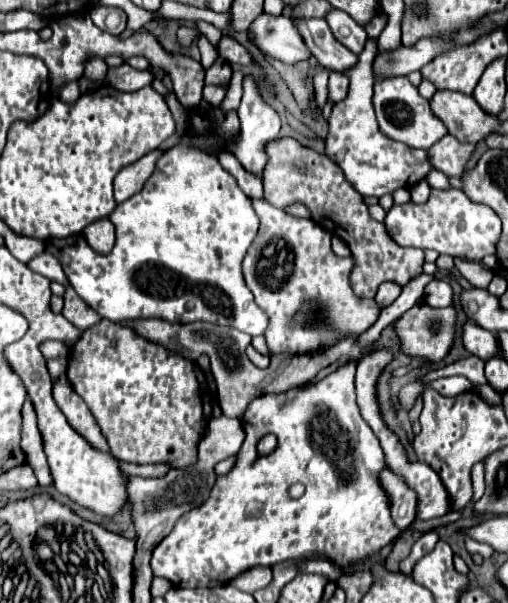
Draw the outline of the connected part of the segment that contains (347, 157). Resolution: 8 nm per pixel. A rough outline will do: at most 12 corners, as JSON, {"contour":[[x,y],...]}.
{"contour":[[376,40],[346,72],[326,156],[362,196],[424,180],[424,150],[388,138],[372,104]]}

